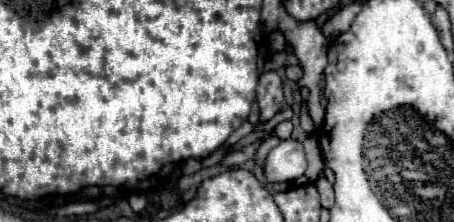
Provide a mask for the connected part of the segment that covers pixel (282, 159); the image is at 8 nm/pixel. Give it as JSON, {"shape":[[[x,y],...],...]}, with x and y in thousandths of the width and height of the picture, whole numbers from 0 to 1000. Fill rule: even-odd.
{"shape":[[[628,626],[619,635],[597,689],[588,698],[579,788],[593,833],[623,824],[623,815],[650,815],[672,779],[676,725],[667,689],[667,644]]]}

